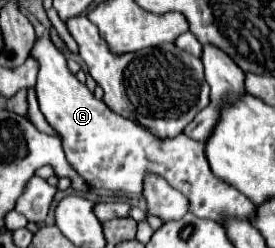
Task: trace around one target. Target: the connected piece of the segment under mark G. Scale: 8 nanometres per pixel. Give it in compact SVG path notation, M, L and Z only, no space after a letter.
M36 37L30 57L38 61L40 69L38 83L34 87L40 111L58 133L62 147L66 147L66 159L88 185L140 195L144 175L156 173L188 197L190 213L198 217L222 223L226 217L250 219L254 215L256 205L250 203L250 199L246 199L246 195L236 187L222 183L222 179L210 171L204 155L204 143L194 141L184 133L166 141L154 139L146 129L110 111L104 101L96 99L94 93L70 73L66 57L54 47L50 37Z

